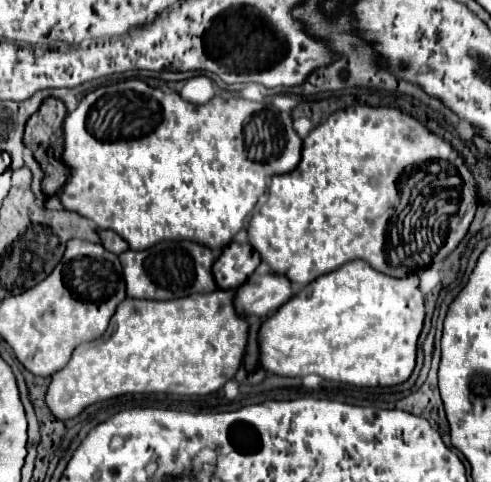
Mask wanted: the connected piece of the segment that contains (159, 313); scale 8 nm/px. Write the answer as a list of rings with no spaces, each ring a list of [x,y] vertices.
[[[215,290],[209,294],[191,294],[175,300],[135,300],[125,298],[115,316],[109,322],[109,328],[103,336],[93,342],[85,342],[75,348],[69,364],[53,374],[47,390],[47,406],[53,416],[67,420],[77,416],[89,404],[109,400],[123,394],[183,394],[183,396],[203,396],[223,388],[231,380],[239,366],[243,364],[247,340],[249,340],[249,320],[245,314],[239,314],[233,304],[233,290]]]

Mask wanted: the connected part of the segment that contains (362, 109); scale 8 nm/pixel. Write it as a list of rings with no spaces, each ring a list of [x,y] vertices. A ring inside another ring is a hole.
[[[365,104],[351,106],[351,108],[345,108],[345,110],[339,110],[339,112],[331,114],[323,124],[315,126],[303,138],[303,158],[301,158],[299,166],[293,172],[273,176],[271,186],[269,186],[267,202],[261,206],[259,214],[255,214],[251,218],[251,222],[249,222],[249,242],[257,248],[257,252],[271,266],[273,272],[279,272],[279,274],[283,274],[285,278],[289,278],[291,282],[297,282],[297,284],[309,284],[315,278],[319,278],[319,276],[323,276],[327,272],[333,272],[339,266],[343,266],[343,264],[347,264],[351,260],[357,260],[357,258],[369,262],[375,270],[379,270],[379,272],[383,272],[387,276],[395,276],[395,278],[415,276],[415,274],[427,270],[429,266],[443,262],[457,248],[457,244],[461,242],[461,238],[469,230],[469,224],[471,224],[471,220],[475,216],[475,210],[465,208],[465,202],[461,202],[461,198],[465,198],[465,174],[461,174],[461,172],[469,172],[469,168],[465,166],[463,156],[451,144],[447,144],[437,134],[429,132],[425,126],[421,126],[409,114],[403,114],[401,110],[389,108],[389,106],[365,106]],[[405,170],[409,172],[409,176],[397,178]]]

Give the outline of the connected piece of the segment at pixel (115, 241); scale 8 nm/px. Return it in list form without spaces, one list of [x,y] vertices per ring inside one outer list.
[[[99,232],[99,236],[101,236],[101,242],[103,242],[103,246],[109,250],[109,252],[113,252],[113,254],[121,254],[121,252],[125,252],[125,250],[129,250],[129,244],[119,236],[119,234],[115,234],[115,232]]]

